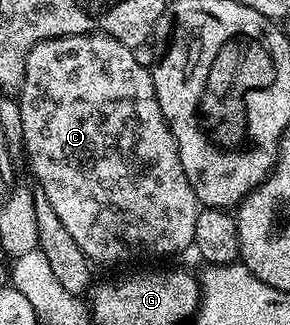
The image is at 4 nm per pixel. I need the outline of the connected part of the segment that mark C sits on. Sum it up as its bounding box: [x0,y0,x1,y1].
[16,32,200,265]

